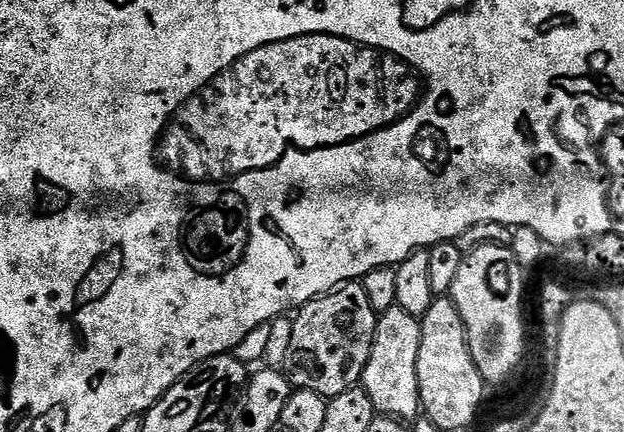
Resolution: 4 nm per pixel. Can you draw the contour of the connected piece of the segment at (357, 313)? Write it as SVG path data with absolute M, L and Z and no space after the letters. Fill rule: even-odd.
M346 283L302 305L293 317L291 347L283 366L289 384L294 390L315 391L326 399L354 388L367 367L378 316L371 303L367 303L367 291L361 283Z

